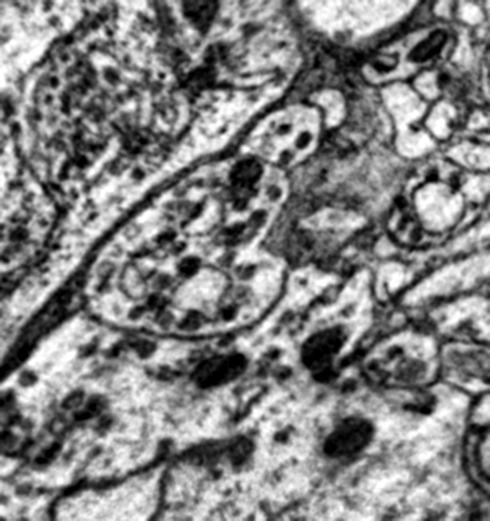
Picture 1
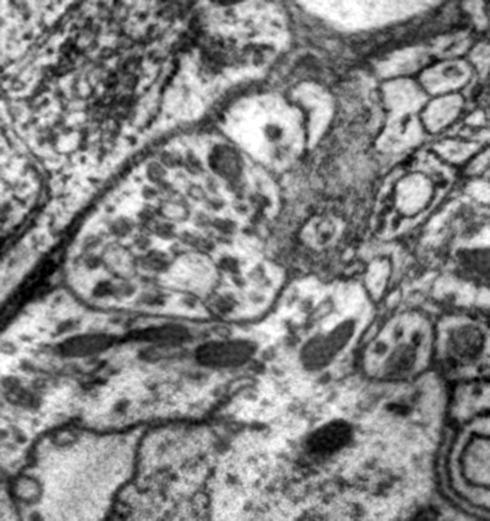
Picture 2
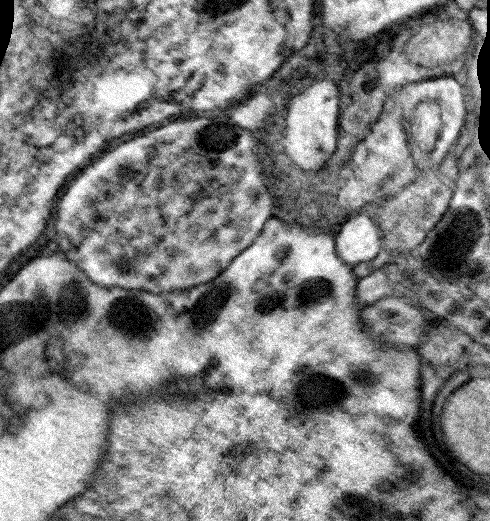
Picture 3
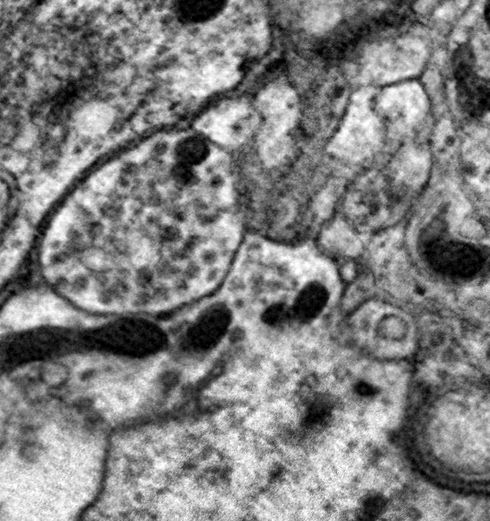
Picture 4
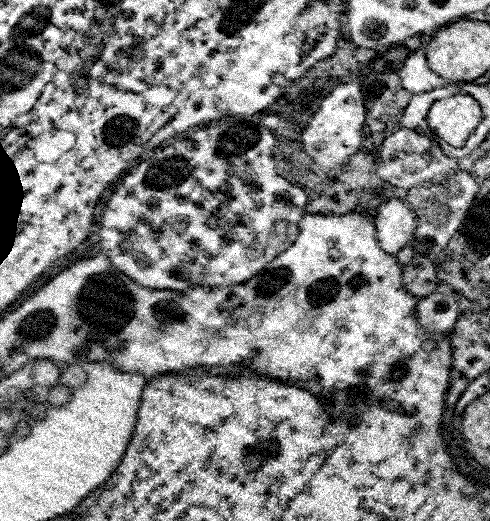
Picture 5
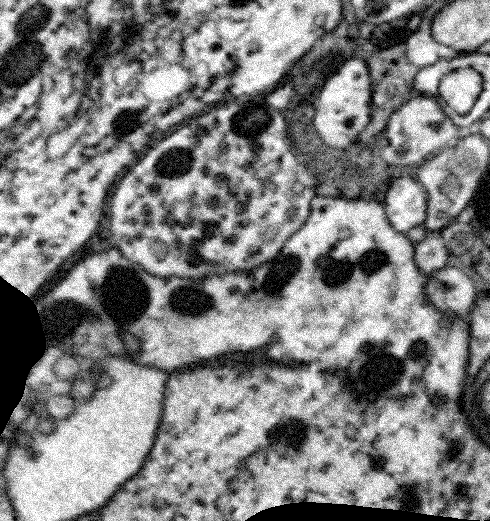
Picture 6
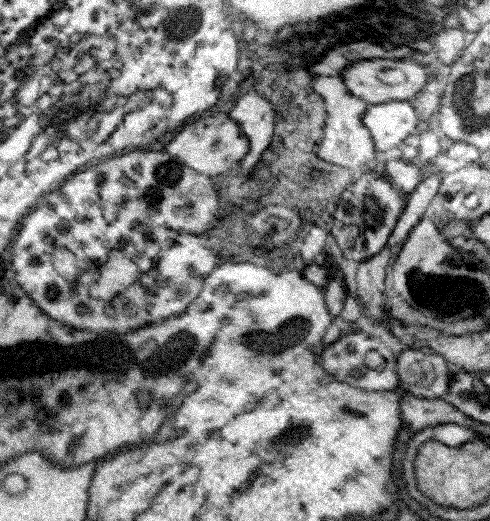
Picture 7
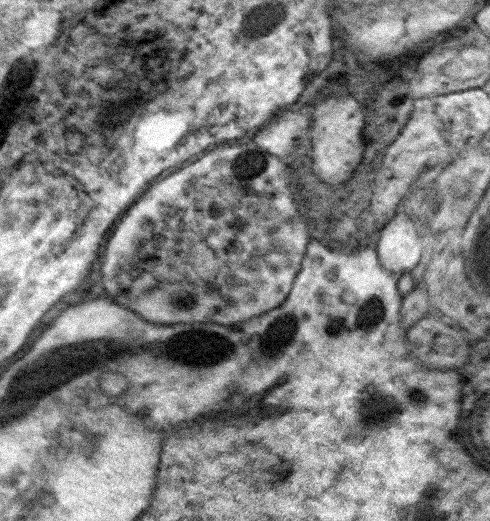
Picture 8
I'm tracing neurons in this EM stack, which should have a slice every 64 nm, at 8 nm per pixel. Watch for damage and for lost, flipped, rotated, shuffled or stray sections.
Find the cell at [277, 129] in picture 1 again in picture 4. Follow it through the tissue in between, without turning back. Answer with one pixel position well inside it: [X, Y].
[231, 124]

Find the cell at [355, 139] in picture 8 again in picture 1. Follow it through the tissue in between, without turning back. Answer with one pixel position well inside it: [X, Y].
[333, 104]

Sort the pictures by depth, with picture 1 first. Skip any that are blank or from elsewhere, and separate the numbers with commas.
1, 2, 7, 4, 8, 3, 6, 5

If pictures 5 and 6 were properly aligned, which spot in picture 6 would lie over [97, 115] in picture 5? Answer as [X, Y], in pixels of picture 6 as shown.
[103, 106]

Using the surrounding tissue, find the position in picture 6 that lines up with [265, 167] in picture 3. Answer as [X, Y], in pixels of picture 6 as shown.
[300, 147]

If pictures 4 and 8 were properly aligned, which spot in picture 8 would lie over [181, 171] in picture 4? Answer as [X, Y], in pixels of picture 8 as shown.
[240, 184]

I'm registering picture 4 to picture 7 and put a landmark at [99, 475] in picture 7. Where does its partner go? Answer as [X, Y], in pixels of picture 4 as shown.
[118, 449]

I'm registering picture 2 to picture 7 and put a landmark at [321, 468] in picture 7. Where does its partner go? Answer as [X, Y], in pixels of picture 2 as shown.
[349, 476]

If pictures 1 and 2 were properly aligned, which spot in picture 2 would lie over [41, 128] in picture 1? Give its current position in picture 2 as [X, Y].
[28, 107]

